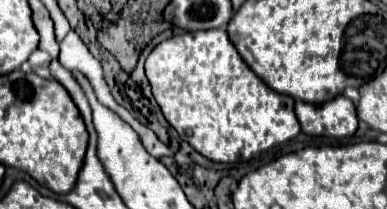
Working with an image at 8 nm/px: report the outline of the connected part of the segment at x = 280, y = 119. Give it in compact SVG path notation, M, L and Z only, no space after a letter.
M225 29L185 31L180 35L165 39L165 41L159 43L159 45L151 51L151 55L147 57L147 61L145 61L145 71L147 71L147 79L149 79L151 87L153 87L153 97L155 97L157 105L161 107L161 111L163 111L165 119L169 121L169 125L179 133L179 137L181 137L183 141L187 141L195 151L199 151L201 155L205 155L205 157L211 159L211 161L219 161L219 163L237 163L239 159L241 159L241 161L249 161L249 159L255 157L257 153L263 153L263 151L271 149L271 147L275 147L275 145L281 145L281 143L293 139L293 137L299 135L299 131L301 131L301 125L299 125L299 121L297 121L297 117L295 117L295 113L293 113L293 99L291 99L289 95L281 95L281 93L269 89L269 87L247 67L247 63L241 59L239 51L237 51L235 45L231 43L231 39L229 39L229 35L227 35Z

